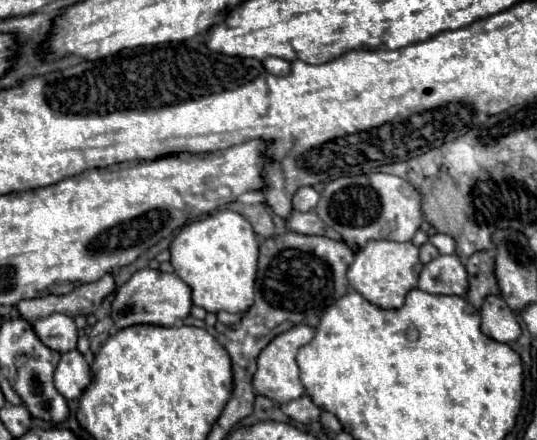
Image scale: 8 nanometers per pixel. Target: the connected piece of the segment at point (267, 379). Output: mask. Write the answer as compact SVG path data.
M305 324L293 326L291 330L275 336L261 350L261 354L257 358L257 372L253 374L253 388L255 388L255 392L261 394L261 396L271 398L277 404L285 404L289 400L295 400L295 398L303 396L303 384L299 380L299 368L295 364L295 356L297 356L297 350L301 346L305 346L311 338L313 338L313 328L309 328Z

